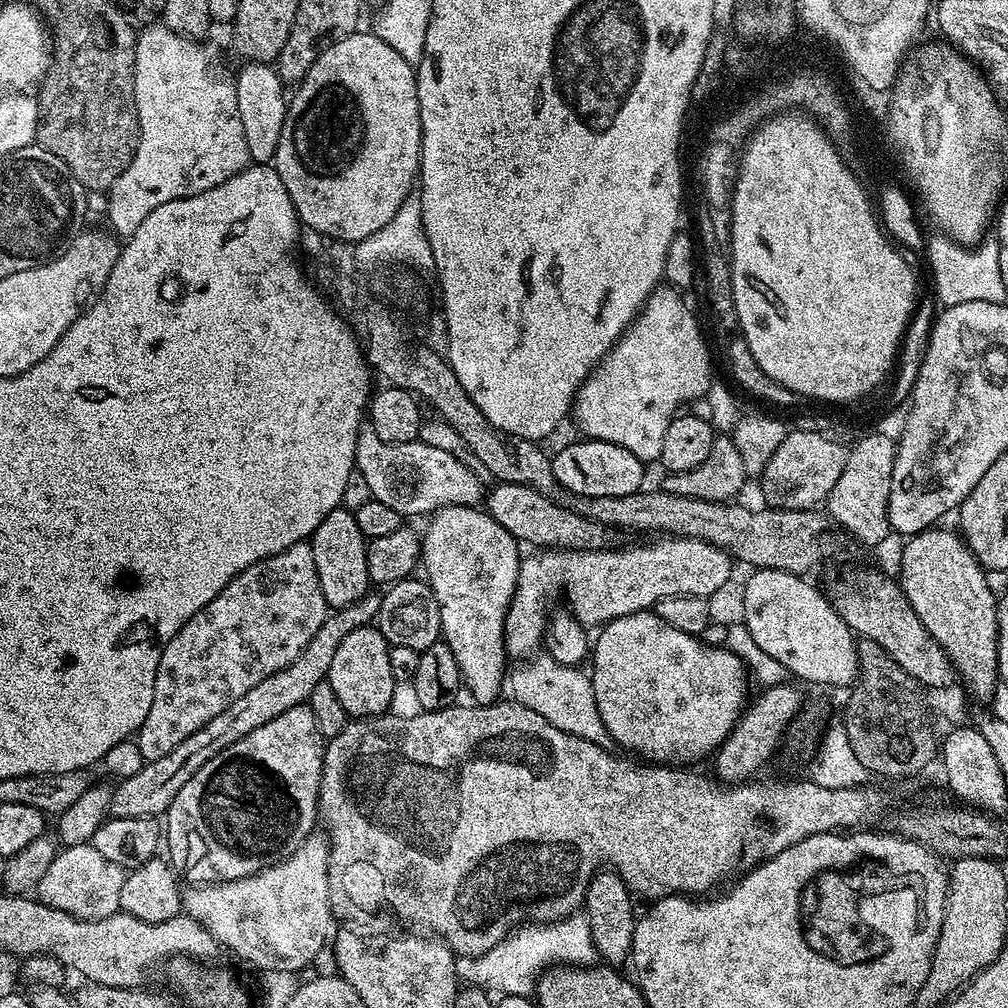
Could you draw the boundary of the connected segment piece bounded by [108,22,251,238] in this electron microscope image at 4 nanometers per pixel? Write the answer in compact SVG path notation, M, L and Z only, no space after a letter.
M156 22L139 31L135 46L134 98L139 120L139 142L127 169L108 190L109 227L122 238L132 236L143 219L165 202L192 197L242 171L251 163L242 125L236 79L219 58L214 43L191 40Z

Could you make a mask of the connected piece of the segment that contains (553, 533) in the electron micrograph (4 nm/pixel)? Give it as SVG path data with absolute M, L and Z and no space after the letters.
M497 483L495 487L493 492L491 489L487 493L486 511L518 542L537 544L535 547L540 550L586 548L595 552L613 543L613 529L604 528L584 516L574 514L568 508L558 506L549 496L543 496L538 490L530 490L530 486Z

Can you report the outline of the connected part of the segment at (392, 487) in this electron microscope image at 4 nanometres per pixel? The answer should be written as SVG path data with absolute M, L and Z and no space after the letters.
M370 422L363 423L359 430L358 442L355 444L355 469L360 472L366 481L366 486L369 487L372 494L372 499L381 503L385 503L387 507L391 507L398 512L400 517L408 518L408 516L420 516L422 514L429 515L437 510L437 508L442 507L477 507L479 502L483 499L485 495L486 488L480 484L479 478L466 466L458 460L458 456L455 453L448 453L442 448L436 448L436 446L430 446L420 441L418 438L411 440L410 442L400 442L400 443L390 443L385 442L378 438L374 433L374 428Z

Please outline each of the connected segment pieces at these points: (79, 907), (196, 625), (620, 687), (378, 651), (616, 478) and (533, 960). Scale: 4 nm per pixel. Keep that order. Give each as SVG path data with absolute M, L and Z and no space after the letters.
M89 842L57 851L54 862L50 862L42 882L38 882L34 892L43 904L66 910L66 914L76 916L79 920L97 920L120 911L125 875L125 868L102 858L102 854L98 854L98 850L94 850Z
M311 543L295 544L278 554L266 557L265 560L254 562L254 566L242 570L242 574L234 577L220 591L218 598L214 598L214 602L210 602L202 610L198 610L198 614L194 614L194 618L190 618L190 622L186 622L186 626L182 626L182 630L178 630L178 634L174 634L174 638L170 638L170 642L162 650L162 658L158 662L158 670L154 678L154 702L150 702L150 714L146 714L146 722L142 722L139 732L134 737L136 748L140 751L141 761L157 760L170 754L170 750L174 750L174 746L178 746L178 742L186 742L186 738L190 738L190 734L194 734L194 730L202 730L202 726L206 726L206 722L210 722L210 718L222 714L222 710L226 710L226 706L230 706L230 702L242 698L242 694L246 694L246 690L258 686L258 682L262 682L262 678L270 678L270 674L293 664L302 654L302 650L306 650L310 638L314 638L314 634L318 634L318 626L322 626L322 622L329 615L330 609L322 594L322 586L318 582L318 566L314 566L314 550Z
M655 611L635 612L634 614L626 614L619 616L616 620L610 620L607 624L599 629L600 637L595 637L594 647L590 652L590 677L593 684L594 699L597 702L598 714L601 715L602 723L608 731L609 738L613 745L621 744L624 748L629 748L632 752L637 752L640 756L645 756L645 761L655 762L657 765L680 765L688 766L691 760L700 760L703 756L711 757L713 753L719 749L724 743L724 739L732 732L732 728L740 720L740 715L746 708L746 699L748 688L744 685L745 669L742 667L741 661L737 659L735 653L729 648L712 647L704 644L700 636L691 636L682 630L678 630L675 626L670 626L661 616L657 616Z
M375 626L356 628L346 638L342 646L334 653L334 662L330 662L328 683L338 696L347 715L352 718L378 716L389 711L392 695L398 691L394 674L390 674L390 645L380 629Z
M580 438L577 444L568 444L557 456L553 455L551 461L554 476L559 484L579 496L621 496L622 494L634 494L645 487L645 461L639 460L634 454L630 454L630 450L610 442Z
M573 914L562 920L525 923L481 956L456 956L456 979L461 985L482 988L492 994L531 997L537 980L553 966L592 966L597 960L588 917Z

